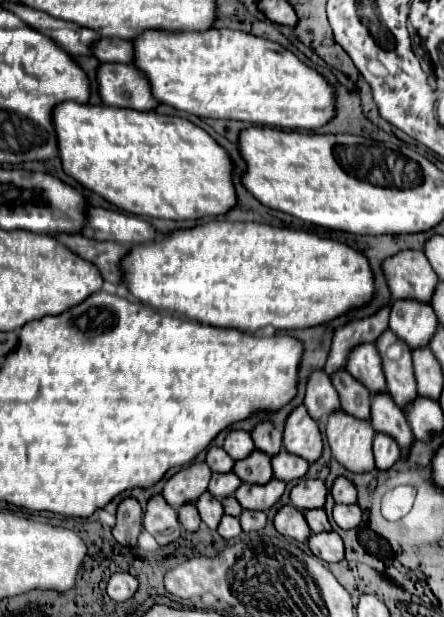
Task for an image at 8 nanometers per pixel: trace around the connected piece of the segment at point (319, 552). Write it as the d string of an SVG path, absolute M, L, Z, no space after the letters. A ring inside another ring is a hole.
M332 530L332 532L320 532L320 534L310 534L308 546L314 556L322 558L324 562L340 562L344 558L344 544L342 538Z

